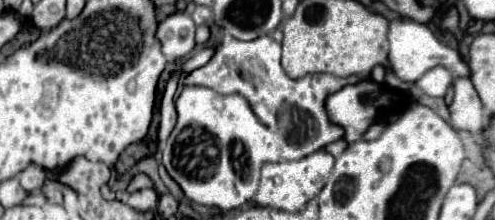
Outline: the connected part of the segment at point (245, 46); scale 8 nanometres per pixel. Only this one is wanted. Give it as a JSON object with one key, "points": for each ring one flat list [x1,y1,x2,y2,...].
{"points":[[264,34,256,40,228,40,216,48,212,60,184,78,184,84,208,86,218,94,240,94,250,102,250,108,272,132,280,136,284,156,308,156,332,142,344,138,344,128,334,124,326,112,326,98,348,84,362,82,364,76,330,76,308,74,302,80,294,80,280,64,280,44]]}

